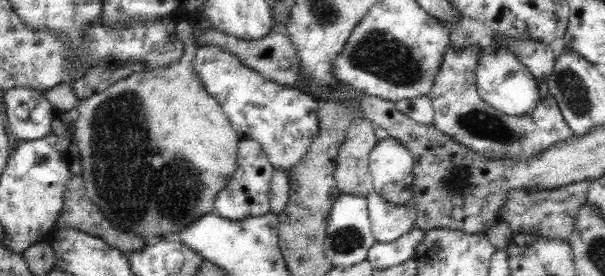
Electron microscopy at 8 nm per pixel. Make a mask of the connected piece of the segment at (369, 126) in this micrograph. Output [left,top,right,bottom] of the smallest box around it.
[334,118,377,199]

